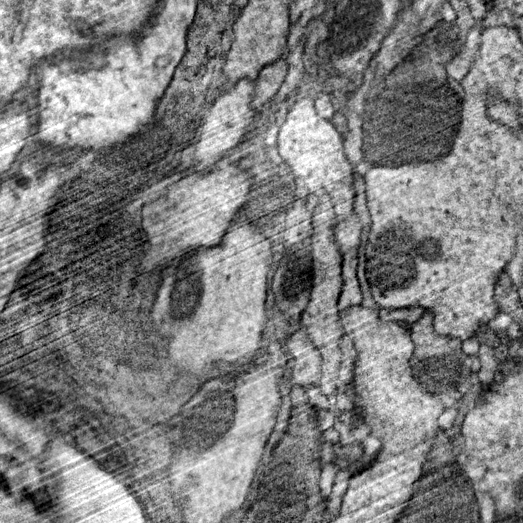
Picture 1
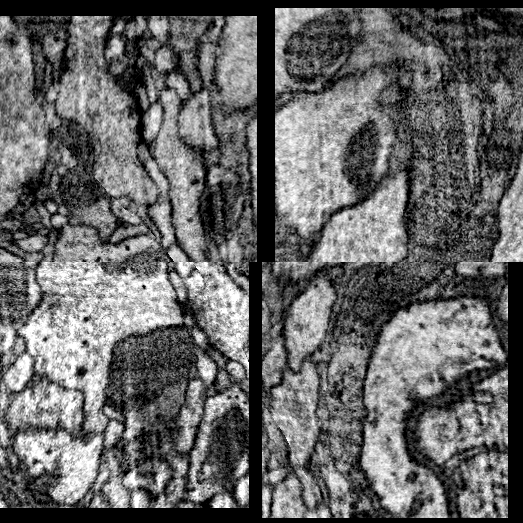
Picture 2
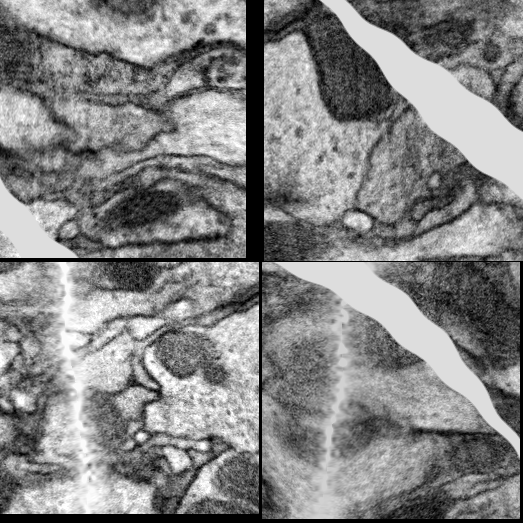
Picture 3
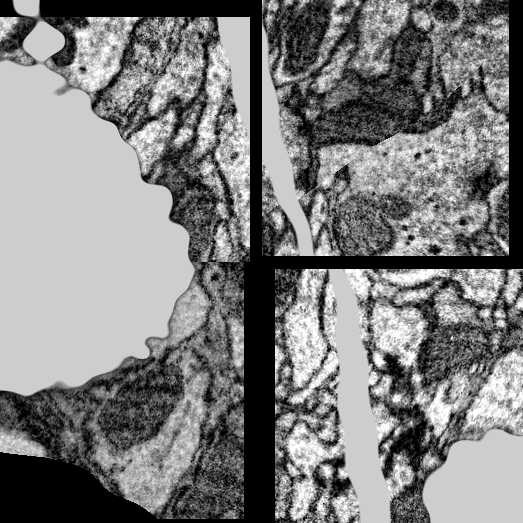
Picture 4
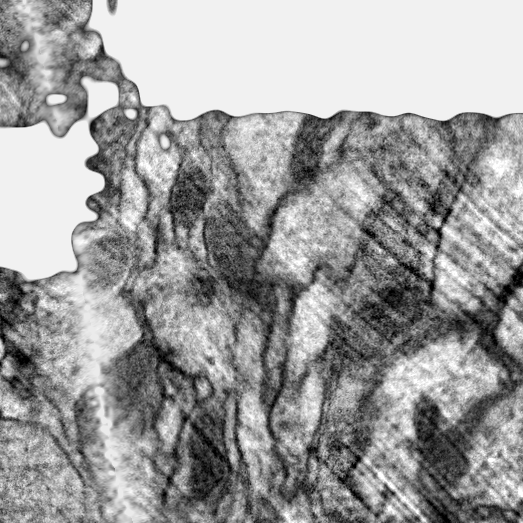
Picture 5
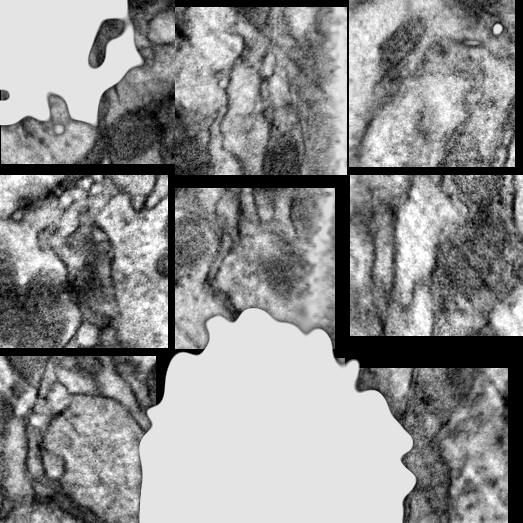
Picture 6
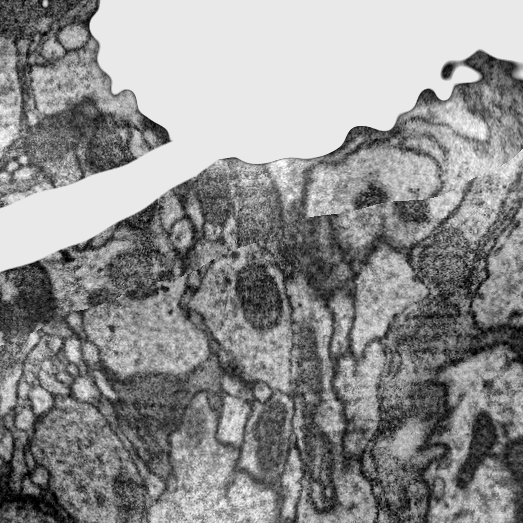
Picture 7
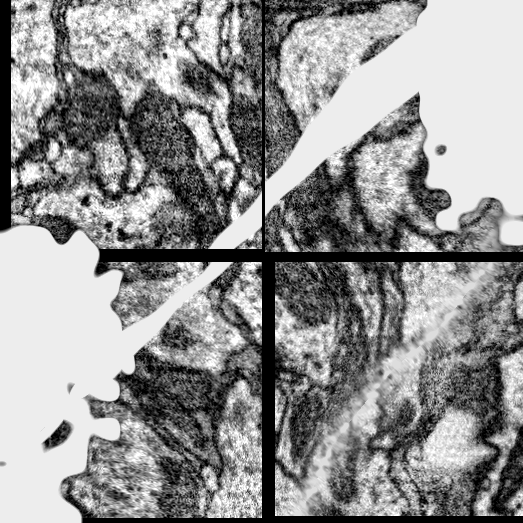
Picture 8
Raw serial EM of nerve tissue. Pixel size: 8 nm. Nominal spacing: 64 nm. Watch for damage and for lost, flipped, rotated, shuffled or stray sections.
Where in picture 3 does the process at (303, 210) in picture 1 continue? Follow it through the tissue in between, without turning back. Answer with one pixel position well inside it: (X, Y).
(460, 488)

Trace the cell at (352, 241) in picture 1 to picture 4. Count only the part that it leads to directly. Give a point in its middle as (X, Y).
(317, 214)

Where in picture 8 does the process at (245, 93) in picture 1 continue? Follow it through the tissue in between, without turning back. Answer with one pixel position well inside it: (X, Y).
(429, 283)

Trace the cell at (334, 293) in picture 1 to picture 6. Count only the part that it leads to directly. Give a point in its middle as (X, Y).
(244, 132)

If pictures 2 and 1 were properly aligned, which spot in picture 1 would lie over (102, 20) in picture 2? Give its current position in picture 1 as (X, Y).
(383, 470)

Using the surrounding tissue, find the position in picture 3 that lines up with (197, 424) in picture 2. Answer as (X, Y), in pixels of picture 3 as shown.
(142, 248)

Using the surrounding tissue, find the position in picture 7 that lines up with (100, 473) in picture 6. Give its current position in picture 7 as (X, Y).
(81, 481)

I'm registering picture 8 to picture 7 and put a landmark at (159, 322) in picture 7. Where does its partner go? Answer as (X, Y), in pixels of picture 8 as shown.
(186, 312)

